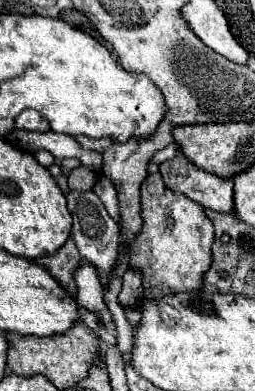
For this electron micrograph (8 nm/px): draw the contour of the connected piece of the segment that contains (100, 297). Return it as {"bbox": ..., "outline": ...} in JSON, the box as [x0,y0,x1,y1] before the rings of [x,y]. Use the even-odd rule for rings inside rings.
{"bbox":[76,260,112,326],"outline":[[[82,260],[82,264],[78,266],[78,272],[76,272],[76,284],[78,284],[78,300],[80,304],[94,312],[98,318],[102,318],[104,326],[110,326],[112,324],[112,314],[104,302],[104,288],[98,280],[98,274],[96,274],[96,268]]]}

